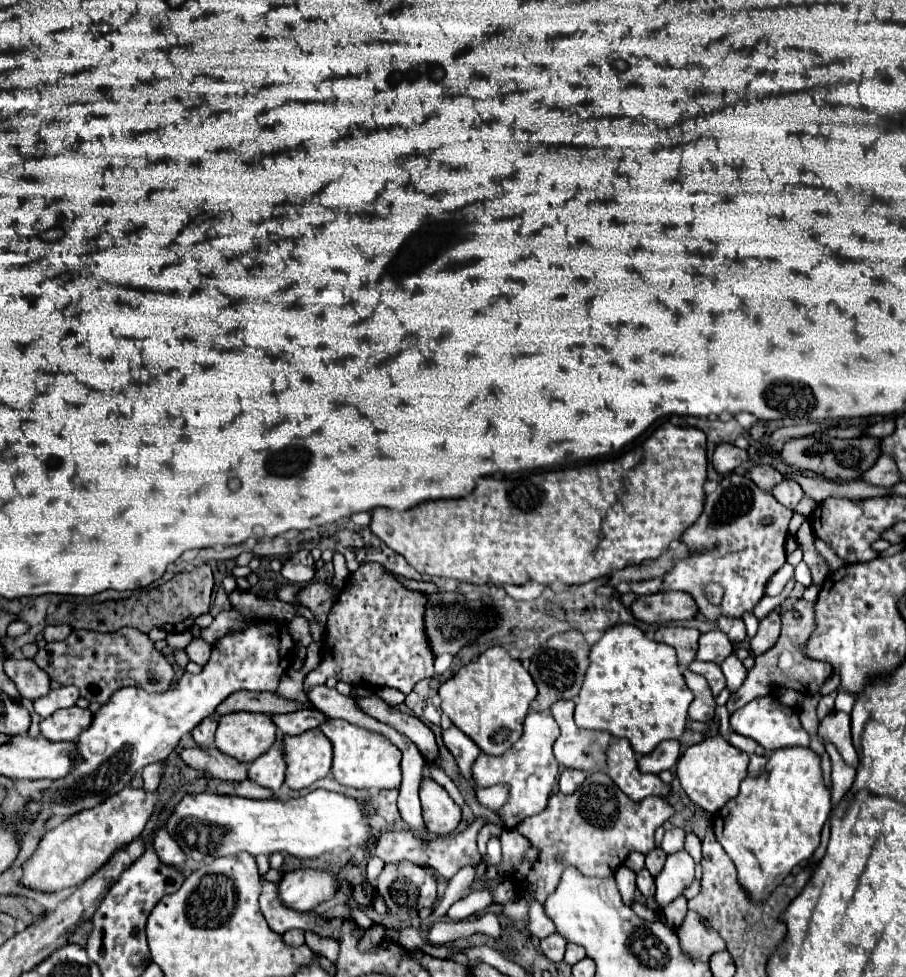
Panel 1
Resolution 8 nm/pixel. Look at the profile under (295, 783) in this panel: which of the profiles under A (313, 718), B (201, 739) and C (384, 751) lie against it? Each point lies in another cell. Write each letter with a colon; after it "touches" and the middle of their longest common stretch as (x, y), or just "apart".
A: touches (300, 733)
B: apart
C: touches (331, 745)

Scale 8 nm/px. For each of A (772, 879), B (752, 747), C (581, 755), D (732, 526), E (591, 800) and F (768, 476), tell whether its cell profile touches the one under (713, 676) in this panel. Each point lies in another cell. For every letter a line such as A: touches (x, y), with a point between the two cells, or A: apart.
A: apart
B: apart
C: apart
D: apart
E: apart
F: apart

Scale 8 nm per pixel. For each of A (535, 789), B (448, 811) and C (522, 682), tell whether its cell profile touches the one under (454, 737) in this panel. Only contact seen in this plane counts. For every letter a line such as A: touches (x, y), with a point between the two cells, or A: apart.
A: touches (471, 768)
B: apart
C: touches (469, 737)

